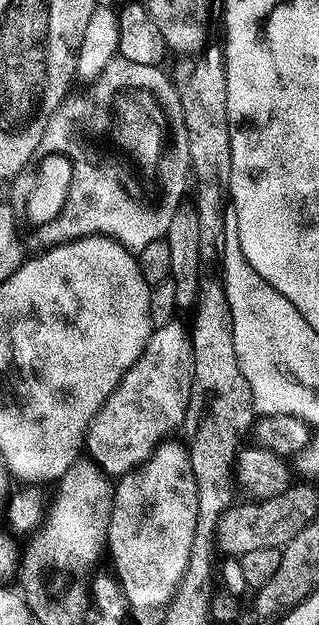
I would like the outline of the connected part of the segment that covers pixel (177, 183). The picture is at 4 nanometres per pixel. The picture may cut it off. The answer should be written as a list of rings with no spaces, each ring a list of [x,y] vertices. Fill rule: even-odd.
[[[119,53],[108,58],[102,64],[94,81],[90,86],[80,89],[69,90],[62,103],[55,109],[46,128],[42,133],[42,140],[36,148],[36,157],[42,158],[49,154],[62,154],[72,161],[73,173],[78,181],[88,183],[94,177],[94,199],[78,199],[78,201],[65,201],[63,209],[66,211],[66,225],[60,225],[60,235],[68,235],[72,240],[88,236],[111,237],[113,241],[119,242],[125,249],[139,253],[142,247],[165,238],[168,234],[170,222],[177,213],[183,202],[183,195],[187,183],[190,183],[191,157],[187,133],[170,133],[171,143],[163,150],[158,165],[158,172],[162,176],[162,196],[159,200],[159,207],[166,207],[164,213],[159,213],[156,207],[151,204],[143,206],[133,195],[126,197],[116,183],[104,173],[88,165],[83,158],[86,146],[79,141],[86,135],[104,134],[113,124],[114,100],[120,91],[130,87],[143,87],[148,89],[148,77],[140,73],[145,65],[134,63]],[[110,199],[110,201],[102,201]]]

